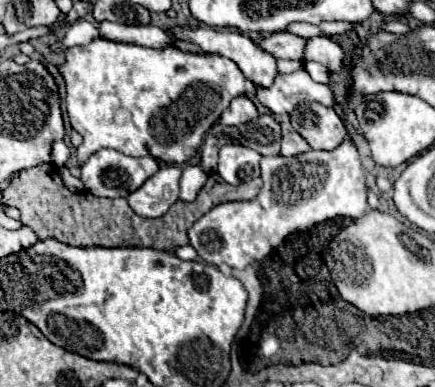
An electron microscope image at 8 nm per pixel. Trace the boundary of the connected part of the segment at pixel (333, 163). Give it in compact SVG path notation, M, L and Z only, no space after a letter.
M347 138L343 140L337 148L329 152L305 152L299 156L263 156L261 160L261 178L263 178L263 188L259 196L251 202L225 202L209 210L205 216L201 216L189 234L189 244L197 250L197 254L207 262L219 266L225 262L231 268L245 268L251 264L251 260L259 262L263 260L273 248L277 248L285 236L291 232L301 232L309 230L315 224L321 224L325 220L337 218L337 216L349 216L349 218L359 218L367 212L367 186L365 186L365 172L361 166L359 152L355 144Z

